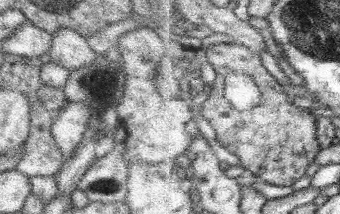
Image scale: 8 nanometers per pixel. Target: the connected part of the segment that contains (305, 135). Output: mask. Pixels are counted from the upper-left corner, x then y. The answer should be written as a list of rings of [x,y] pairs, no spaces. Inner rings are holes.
[[[220,40],[206,52],[215,70],[215,84],[206,97],[213,104],[201,103],[200,113],[215,130],[216,140],[240,159],[243,168],[255,176],[262,177],[275,186],[293,186],[303,178],[319,154],[321,146],[317,140],[317,116],[309,109],[295,106],[293,96],[287,94],[284,86],[263,66],[259,53],[244,44]],[[232,72],[244,72],[253,77],[261,89],[258,105],[249,110],[237,110],[224,96],[226,78]]]

